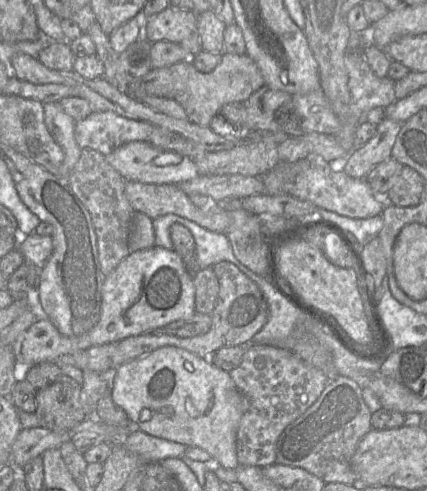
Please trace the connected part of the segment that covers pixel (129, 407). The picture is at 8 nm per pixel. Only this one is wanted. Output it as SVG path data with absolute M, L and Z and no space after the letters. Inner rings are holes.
M175 346L158 348L116 368L111 397L125 411L135 429L187 447L199 447L212 457L214 464L226 469L235 470L239 466L236 436L240 420L249 408L249 400L237 388L229 372L213 365L209 358L202 358Z

